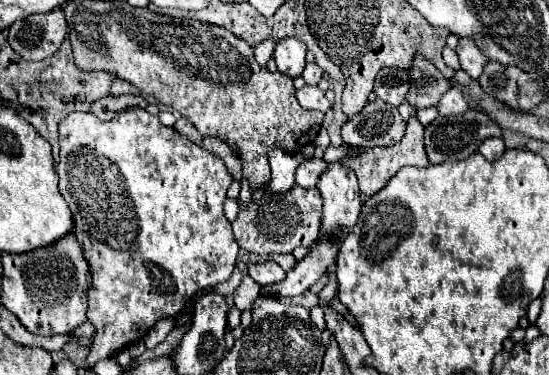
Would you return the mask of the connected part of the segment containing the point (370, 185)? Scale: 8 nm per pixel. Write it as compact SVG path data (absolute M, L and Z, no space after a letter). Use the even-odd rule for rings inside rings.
M411 116L411 120L407 122L407 132L405 136L399 140L399 144L391 144L391 146L377 146L377 148L361 148L363 152L359 156L345 156L341 162L345 166L349 166L357 180L359 180L359 190L361 190L361 202L369 200L375 192L379 192L395 174L399 168L403 166L429 166L427 154L425 154L425 140L423 140L423 126L419 124L417 116Z

